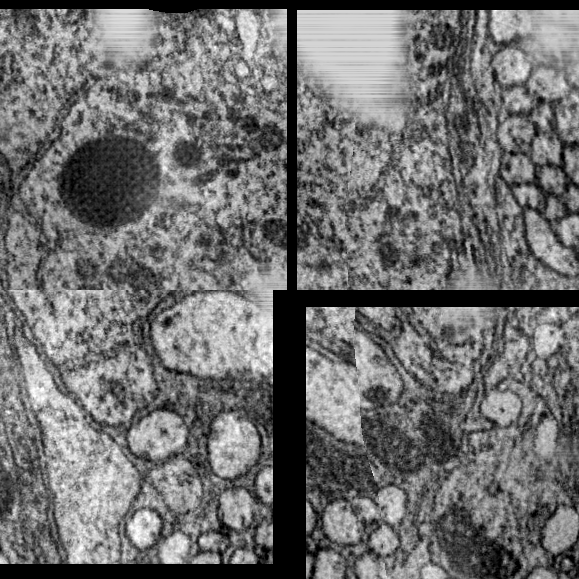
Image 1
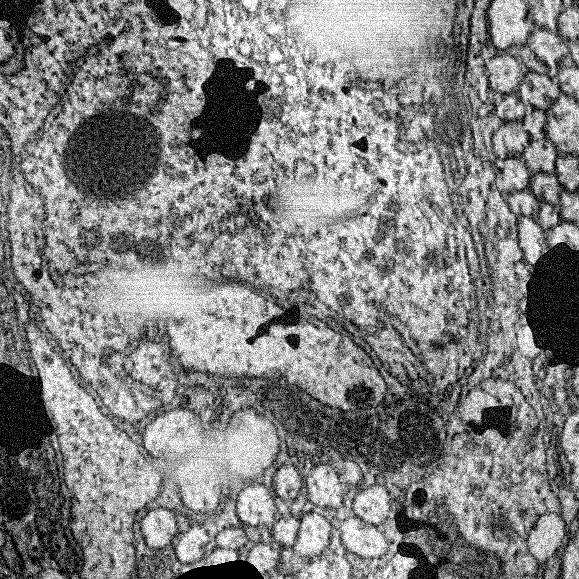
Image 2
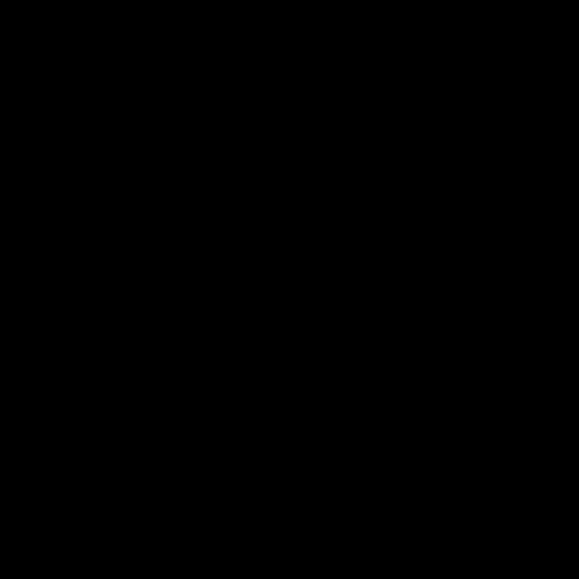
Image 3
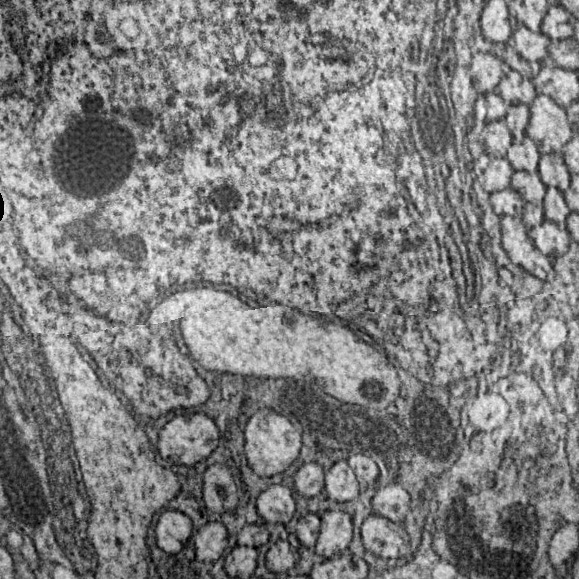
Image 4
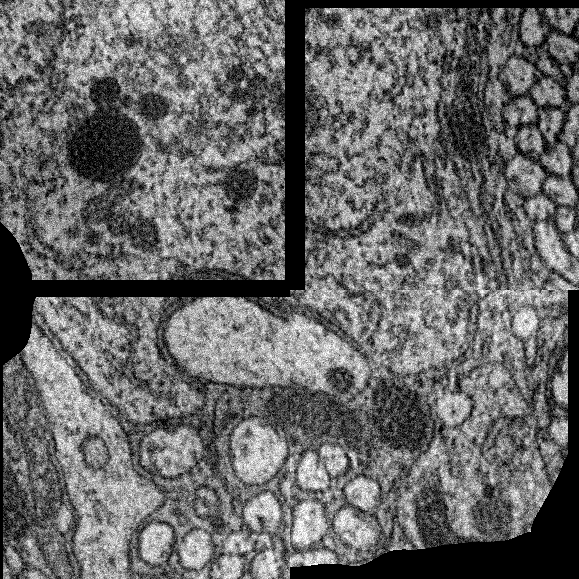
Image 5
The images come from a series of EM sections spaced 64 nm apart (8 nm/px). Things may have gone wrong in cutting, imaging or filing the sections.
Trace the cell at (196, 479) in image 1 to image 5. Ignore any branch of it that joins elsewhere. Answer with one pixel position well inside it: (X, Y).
(206, 504)

